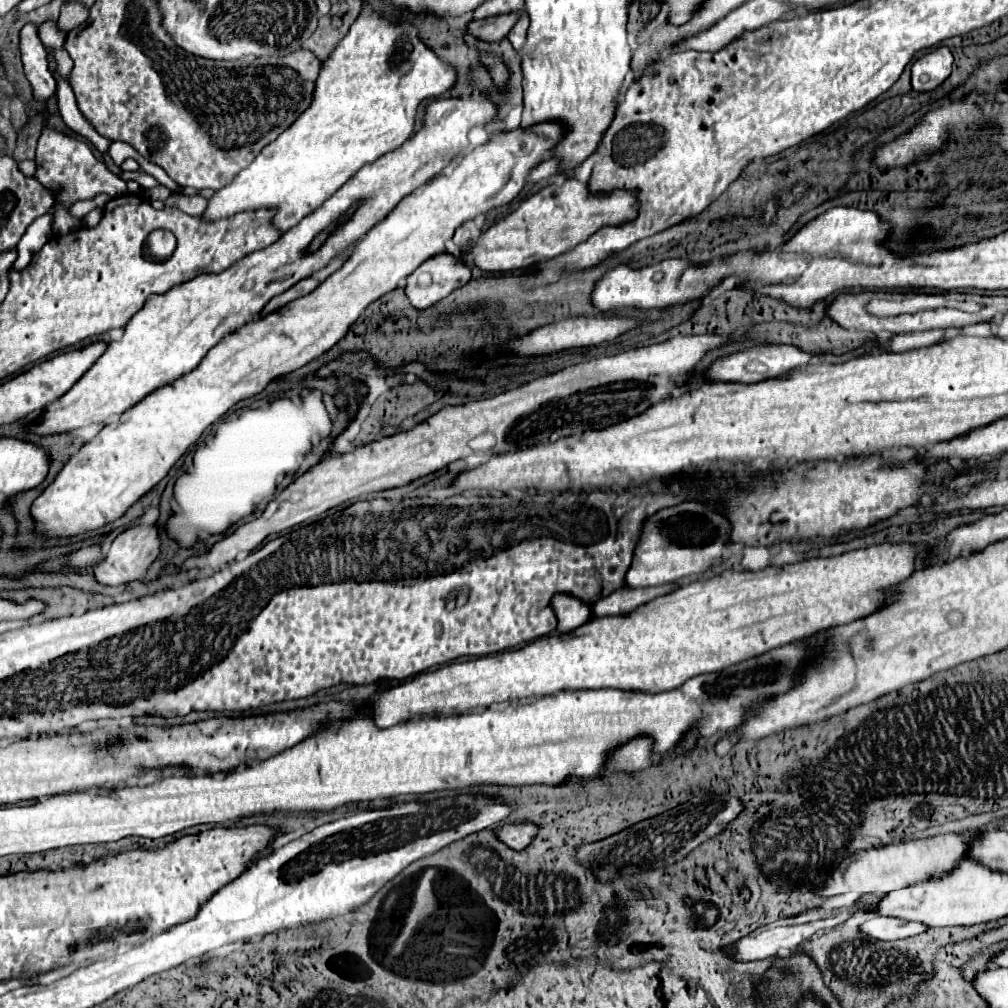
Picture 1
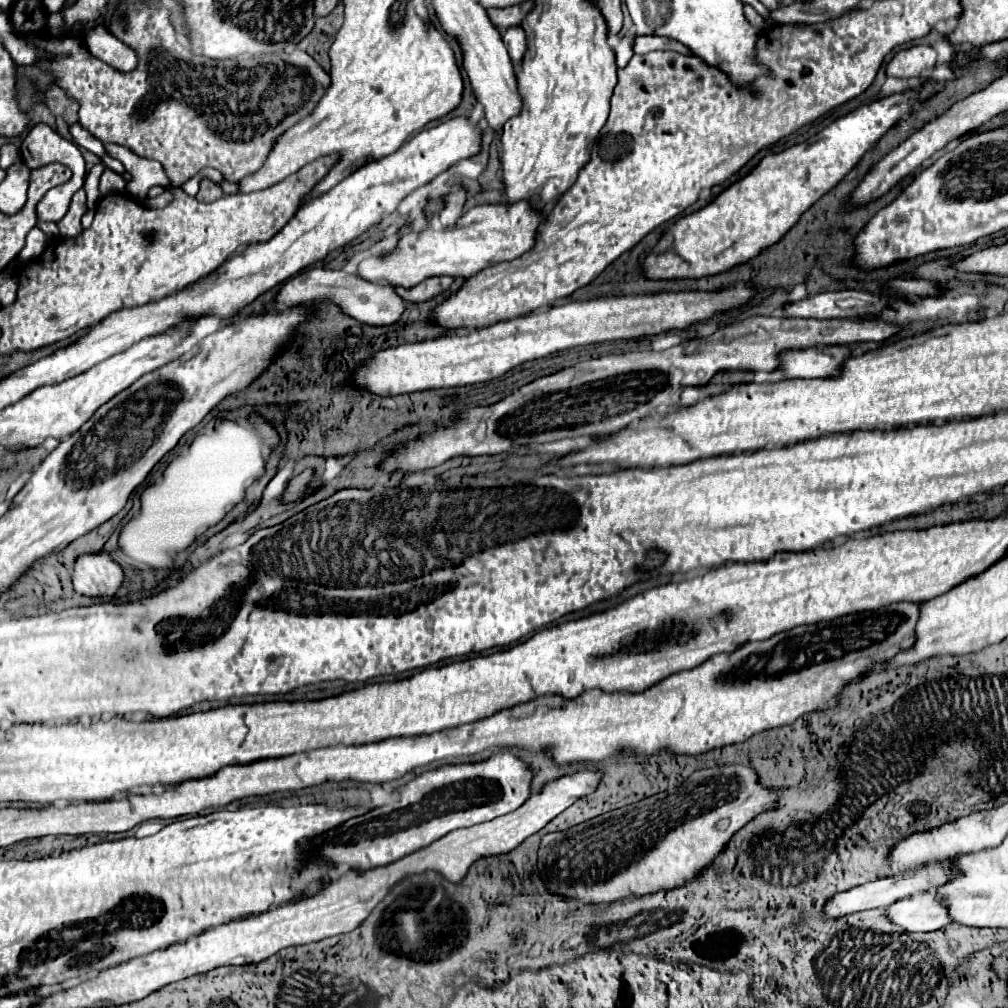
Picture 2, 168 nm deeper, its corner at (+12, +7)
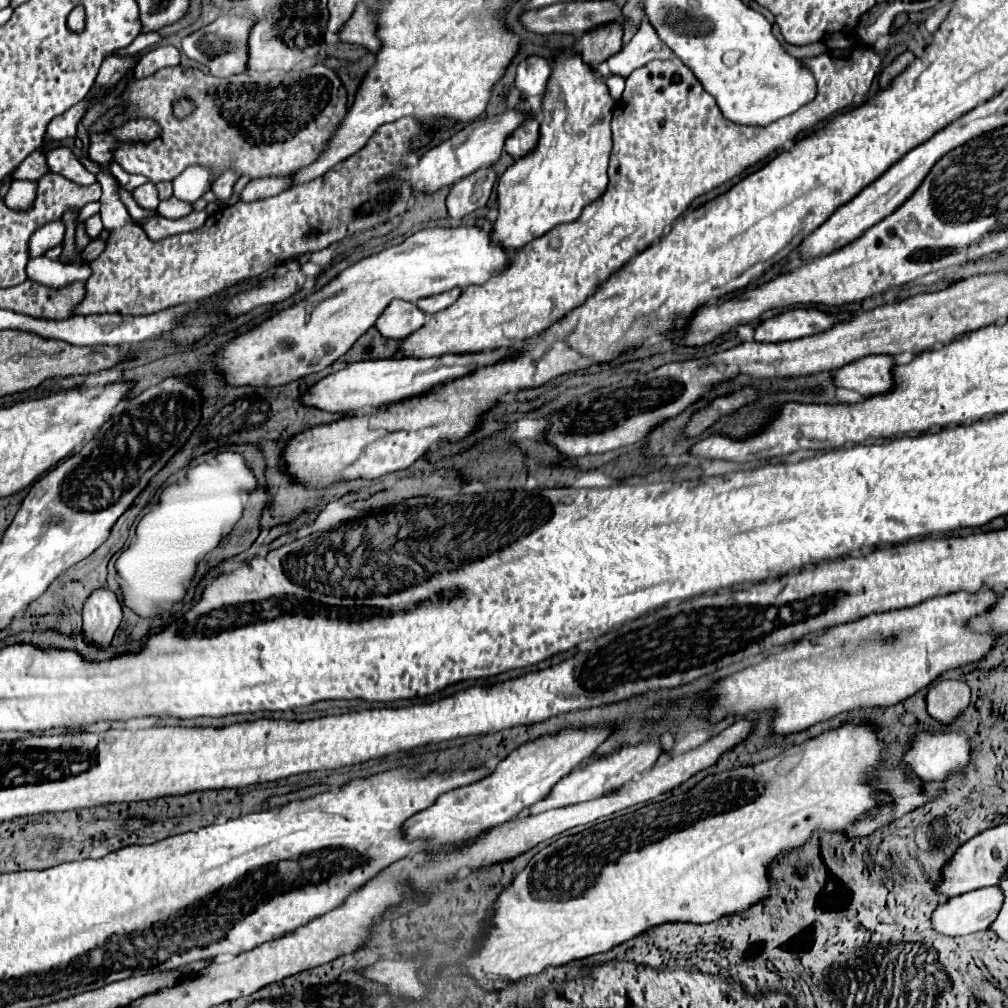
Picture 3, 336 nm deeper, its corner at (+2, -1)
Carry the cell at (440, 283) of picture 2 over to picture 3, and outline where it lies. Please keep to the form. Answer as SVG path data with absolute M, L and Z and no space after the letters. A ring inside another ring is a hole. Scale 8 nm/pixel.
M454 288L454 290L448 290L448 292L442 292L442 294L434 294L434 296L428 296L428 298L420 298L416 304L422 312L430 312L430 314L436 314L444 308L448 308L450 304L454 304L460 296L460 288Z

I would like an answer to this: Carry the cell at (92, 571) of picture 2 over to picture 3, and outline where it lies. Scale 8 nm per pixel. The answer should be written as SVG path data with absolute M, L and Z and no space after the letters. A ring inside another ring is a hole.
M98 588L84 602L82 618L86 640L96 644L110 644L122 620L122 604L112 590Z

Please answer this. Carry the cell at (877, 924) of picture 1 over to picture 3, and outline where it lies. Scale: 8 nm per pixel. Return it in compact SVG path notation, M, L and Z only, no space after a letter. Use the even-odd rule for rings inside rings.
M996 886L966 892L942 900L930 914L930 924L944 936L964 936L986 930L1002 904L1002 892Z

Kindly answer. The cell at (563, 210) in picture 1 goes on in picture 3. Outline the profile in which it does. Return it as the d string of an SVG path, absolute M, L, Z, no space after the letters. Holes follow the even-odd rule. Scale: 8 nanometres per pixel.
M482 226L424 228L408 236L398 246L390 246L378 254L358 260L356 264L346 268L340 276L336 276L332 282L328 282L322 290L312 292L292 308L282 310L280 314L252 328L250 332L224 344L222 350L218 352L216 364L226 374L230 384L266 384L266 386L288 384L312 372L324 370L328 364L336 362L342 354L346 354L350 346L374 324L374 320L390 300L402 298L408 302L416 302L420 298L452 290L456 286L466 288L472 284L484 284L492 276L506 272L508 266L510 266L508 250L492 242L492 230L484 230Z

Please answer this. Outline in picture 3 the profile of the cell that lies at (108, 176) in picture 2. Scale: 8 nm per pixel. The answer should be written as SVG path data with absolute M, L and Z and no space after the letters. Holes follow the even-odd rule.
M146 182L146 184L142 184L140 188L136 188L134 192L132 192L132 196L134 196L134 200L142 206L142 208L156 208L158 206L158 192L156 192L156 186L152 184L152 182Z

